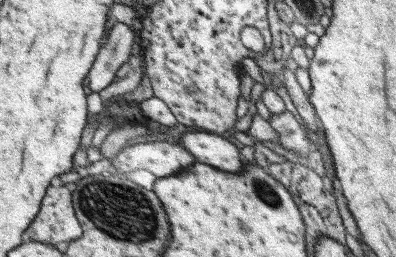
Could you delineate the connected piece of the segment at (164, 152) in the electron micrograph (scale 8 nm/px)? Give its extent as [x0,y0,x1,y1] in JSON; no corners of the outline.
[113,141,197,178]

